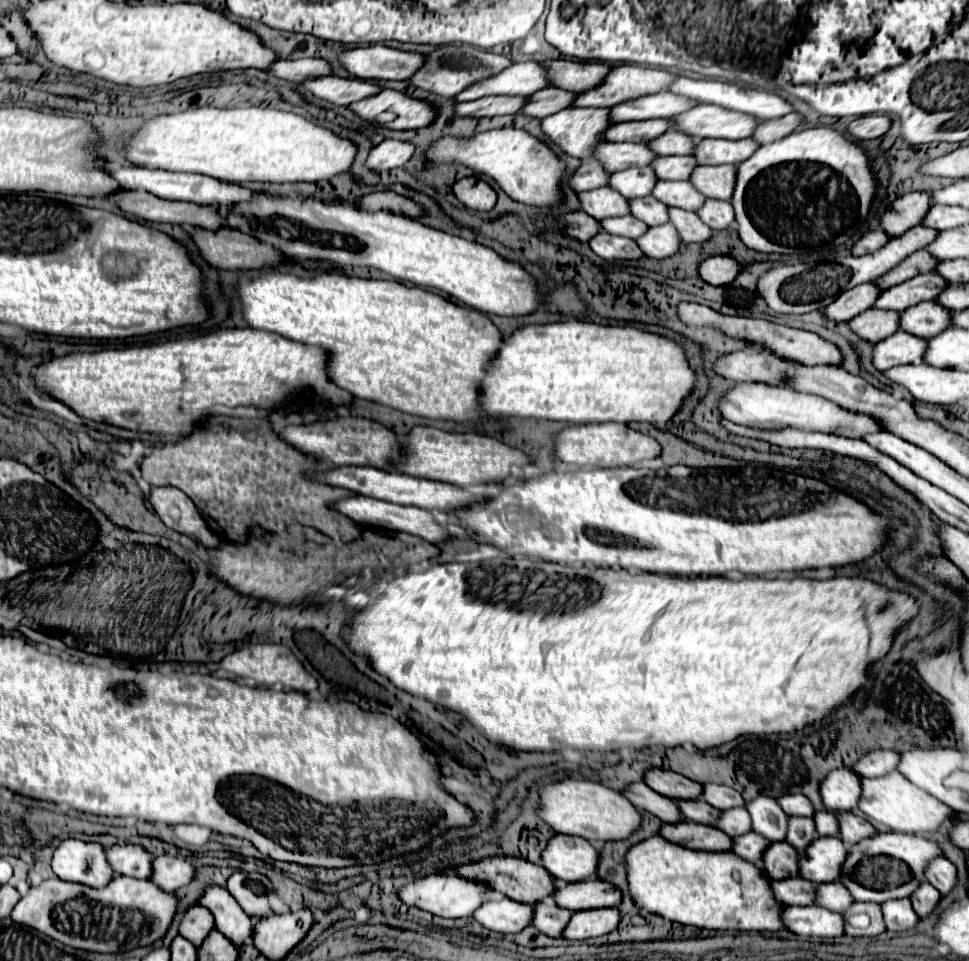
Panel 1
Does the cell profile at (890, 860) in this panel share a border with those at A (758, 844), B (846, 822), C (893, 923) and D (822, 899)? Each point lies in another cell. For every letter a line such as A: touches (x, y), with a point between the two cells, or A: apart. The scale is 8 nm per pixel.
A: apart
B: touches (863, 839)
C: touches (895, 899)
D: touches (847, 889)

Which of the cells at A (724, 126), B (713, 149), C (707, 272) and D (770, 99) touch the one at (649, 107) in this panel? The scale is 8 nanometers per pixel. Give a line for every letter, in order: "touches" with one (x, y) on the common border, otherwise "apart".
A: touches (684, 111)
B: apart
C: apart
D: touches (685, 96)

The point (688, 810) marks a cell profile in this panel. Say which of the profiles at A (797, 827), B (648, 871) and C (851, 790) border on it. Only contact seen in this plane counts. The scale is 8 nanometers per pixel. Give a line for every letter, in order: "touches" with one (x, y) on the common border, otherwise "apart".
A: apart
B: apart
C: apart

